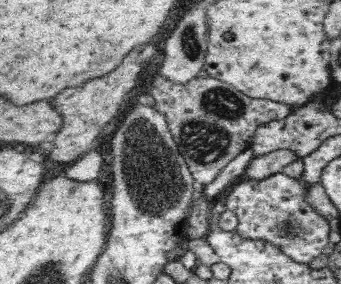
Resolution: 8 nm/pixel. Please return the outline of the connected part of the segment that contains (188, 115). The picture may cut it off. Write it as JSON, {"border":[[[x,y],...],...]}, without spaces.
{"border":[[[162,76],[154,77],[150,95],[155,99],[154,108],[167,119],[170,131],[176,140],[196,181],[212,183],[222,170],[250,146],[256,131],[266,123],[286,119],[291,110],[270,100],[253,98],[233,85],[208,76],[196,77],[186,86],[176,85]]]}

